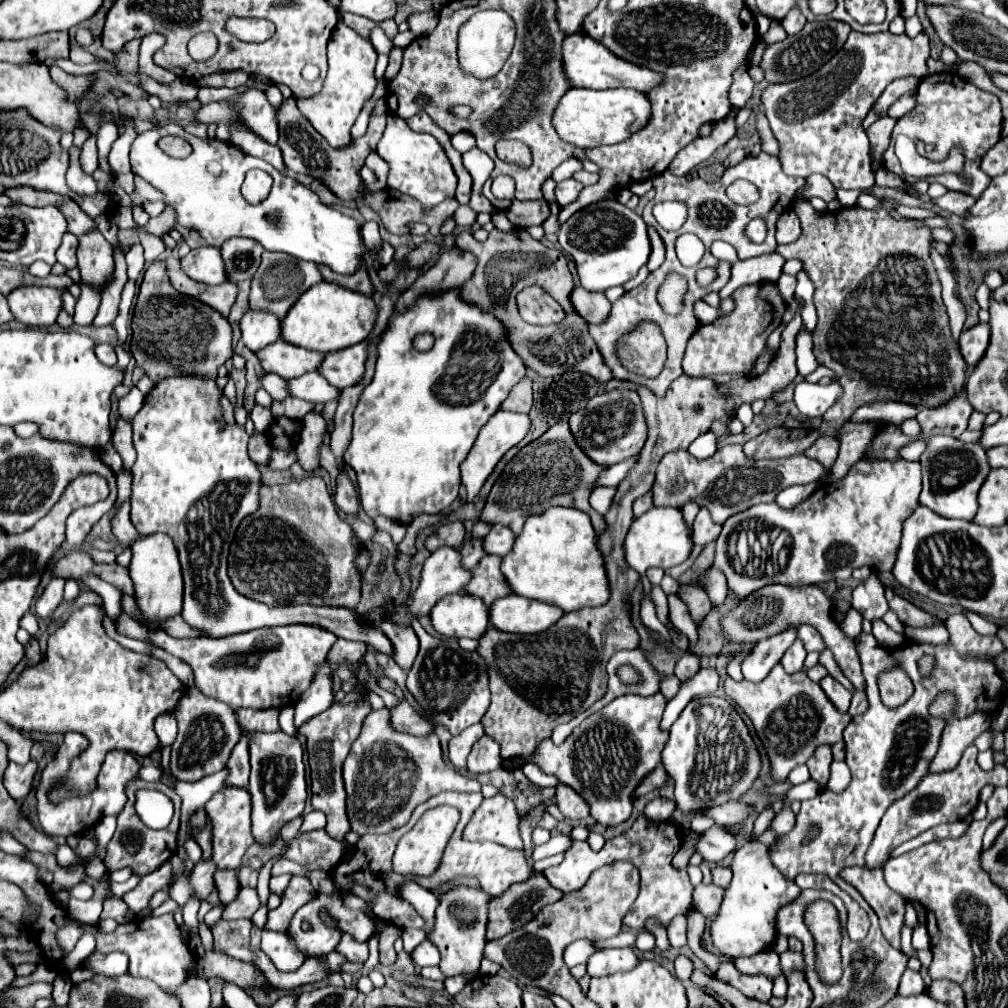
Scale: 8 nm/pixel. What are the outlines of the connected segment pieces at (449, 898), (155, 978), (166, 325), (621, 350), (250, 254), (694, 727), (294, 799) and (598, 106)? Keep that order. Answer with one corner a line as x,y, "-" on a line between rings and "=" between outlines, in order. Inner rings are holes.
454,886
452,890
436,898
438,898
436,920
428,932
428,940
440,950
440,956
442,956
440,970
446,976
456,976
460,972
478,972
480,960
482,960
480,954
484,948
484,938
486,938
488,904
494,900
494,896
480,888
=
172,914
136,918
130,924
118,926
110,934
96,934
96,950
102,954
120,950
130,958
130,974
138,978
148,978
160,988
176,988
186,980
186,970
192,960
188,946
180,940
178,926
=
160,260
148,266
134,306
130,350
136,358
136,366
140,366
154,384
164,378
184,374
198,378
216,378
218,368
232,358
230,340
230,324
220,312
212,310
196,298
176,294
168,282
166,266
=
638,322
634,330
620,336
616,354
628,372
644,378
656,378
665,364
664,338
656,322
=
230,238
228,242
224,242
220,252
228,280
238,284
252,278
256,266
260,264
260,254
264,252
264,248
256,242
250,242
248,238
=
708,696
708,702
704,702
704,706
700,706
700,704
698,704
698,700
692,700
692,702
690,702
690,704
682,710
680,718
678,718
678,720
672,724
672,728
670,728
670,740
668,740
668,744
664,746
664,750
662,750
662,764
664,764
666,772
668,772
668,776
674,780
674,796
676,796
676,806
678,806
678,808
682,808
684,812
692,812
692,810
700,810
700,808
708,808
708,806
724,804
724,802
730,802
730,800
740,800
740,798
742,798
742,796
744,796
744,794
752,788
752,784
754,784
754,780
756,780
756,774
758,774
758,770
760,770
760,760
758,760
756,744
754,744
752,736
748,734
746,724
742,722
740,714
732,708
732,704
730,704
726,698
720,698
720,696
-
698,718
700,718
700,746
698,746
-
694,768
696,768
696,782
694,782
694,778
692,778
=
246,732
250,740
250,794
252,794
252,834
258,844
272,844
276,832
290,820
302,814
306,804
306,774
302,746
296,736
284,732
=
614,88
614,90
568,90
554,114
552,126
558,136
578,148
596,148
602,144
614,144
614,140
622,142
628,134
640,130
650,118
650,102
644,92

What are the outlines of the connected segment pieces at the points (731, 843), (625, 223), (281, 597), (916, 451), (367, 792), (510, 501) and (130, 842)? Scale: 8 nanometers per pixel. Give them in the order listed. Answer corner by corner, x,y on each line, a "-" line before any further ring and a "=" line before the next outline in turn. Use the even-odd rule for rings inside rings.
712,826
706,832
698,834
696,852
700,852
702,858
708,862
720,864
728,854
734,852
734,848
736,848
734,836
720,826
=
616,200
596,202
568,218
558,230
558,242
576,264
580,284
588,292
606,292
612,286
622,286
638,274
648,262
650,240
646,222
634,210
628,210
=
318,476
282,486
262,484
258,510
246,516
228,556
228,576
236,590
268,606
318,604
356,610
362,580
354,568
356,546
346,524
=
912,442
906,446
906,450
902,450
900,458
906,458
906,460
918,460
922,456
922,452
926,450
926,444
924,442
=
370,712
364,720
360,738
352,744
348,758
344,760
344,782
348,794
348,818
354,832
384,834
404,826
410,820
414,808
428,798
444,792
480,792
480,782
462,776
452,768
440,748
438,736
400,734
388,726
388,712
=
558,422
552,428
548,428
538,440
524,446
506,464
504,472
490,490
486,506
480,512
480,520
490,526
502,524
510,528
514,534
520,534
520,528
526,522
526,518
534,514
542,514
550,506
572,506
586,512
592,518
594,532
600,536
606,524
604,518
588,504
588,496
590,496
590,484
598,478
602,470
604,470
602,466
596,466
576,446
568,422
=
136,780
132,782
132,786
128,786
128,806
124,806
124,810
118,814
118,828
114,832
114,838
110,840
108,848
106,848
106,858
104,858
104,866
108,872
114,872
118,868
124,868
124,866
130,866
132,872
136,876
146,876
150,872
154,872
156,868
160,868
166,860
170,860
176,850
178,850
178,828
180,828
180,806
182,806
182,800
180,796
164,786
164,784
154,784
154,782
144,782
144,780
-
138,790
158,790
162,794
166,794
172,802
174,802
174,818
170,822
170,826
166,830
150,830
148,826
142,824
142,820
138,818
136,810
134,810
134,802
136,802
136,792

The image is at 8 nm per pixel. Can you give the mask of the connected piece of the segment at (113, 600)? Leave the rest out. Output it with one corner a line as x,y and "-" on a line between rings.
86,574
80,578
80,582
84,582
86,586
90,586
92,592
96,592
102,598
102,606
108,612
108,616
114,620
120,612
120,590
116,590
112,584
104,582
100,576
96,574

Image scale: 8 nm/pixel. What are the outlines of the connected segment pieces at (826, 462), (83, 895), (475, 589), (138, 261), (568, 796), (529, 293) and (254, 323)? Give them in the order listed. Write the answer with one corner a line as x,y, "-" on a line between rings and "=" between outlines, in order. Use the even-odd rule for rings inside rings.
818,438
816,444
812,444
810,450
806,450
806,454
808,454
808,458
814,458
822,466
832,468
832,464
838,456
838,440
836,438
=
80,882
68,890
70,895
74,898
81,900
89,900
92,898
94,891
93,888
86,882
=
484,556
474,568
472,578
462,588
462,592
482,598
484,604
492,604
494,600
510,594
508,586
504,586
504,578
500,578
500,558
=
132,244
126,252
126,262
128,262
128,280
136,282
140,272
144,270
144,256
142,256
142,246
140,244
=
558,784
556,786
556,806
558,810
566,816
566,818
572,818
572,820
582,820
582,818
588,818
588,804
570,788
570,786
564,786
564,784
=
532,286
518,294
520,316
530,324
558,324
564,320
562,306
548,292
=
248,310
238,322
242,332
242,342
250,350
258,350
268,342
276,342
280,338
280,318
268,312

